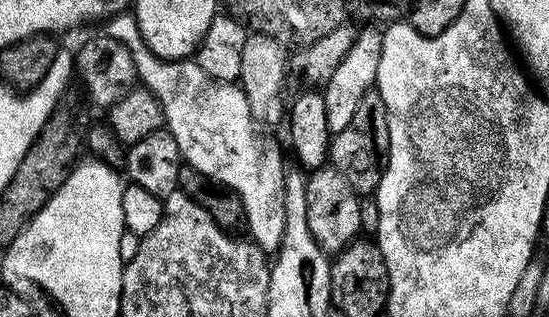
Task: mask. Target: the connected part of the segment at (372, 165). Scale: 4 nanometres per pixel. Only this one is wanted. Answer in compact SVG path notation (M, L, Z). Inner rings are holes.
M372 90L360 98L360 106L356 106L356 114L352 114L352 122L344 126L344 130L333 133L330 142L329 163L356 190L359 197L373 196L380 186L384 158L389 154L388 110L384 106L384 98L377 90Z

